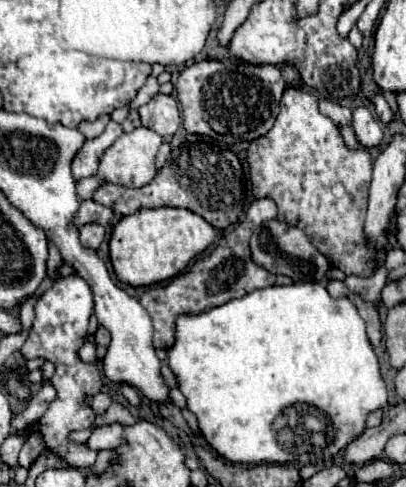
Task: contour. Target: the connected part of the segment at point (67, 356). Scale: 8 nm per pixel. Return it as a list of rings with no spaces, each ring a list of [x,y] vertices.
[[[63,277],[57,279],[57,283],[43,293],[35,307],[35,321],[29,331],[29,337],[21,349],[25,359],[43,357],[51,363],[55,363],[55,375],[53,375],[53,387],[57,389],[57,399],[51,403],[47,413],[39,419],[39,431],[43,433],[45,445],[53,451],[57,451],[69,465],[75,465],[79,469],[91,469],[97,457],[97,451],[91,451],[87,445],[71,443],[67,441],[67,435],[73,429],[87,429],[95,421],[95,413],[91,407],[85,407],[85,395],[95,395],[101,391],[101,371],[93,365],[83,363],[77,357],[77,349],[87,337],[87,323],[93,313],[93,293],[89,285],[81,277]]]

